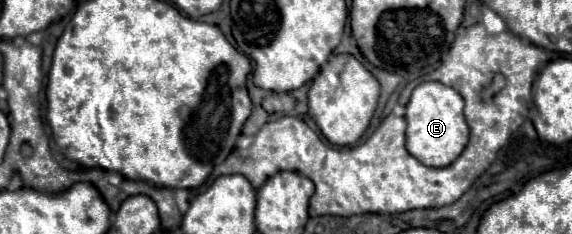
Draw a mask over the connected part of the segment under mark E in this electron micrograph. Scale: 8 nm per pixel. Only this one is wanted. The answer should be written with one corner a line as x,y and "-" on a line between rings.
438,81
420,83
406,105
406,149
422,165
446,167
450,165
468,143
468,125
464,121
464,99
458,91

